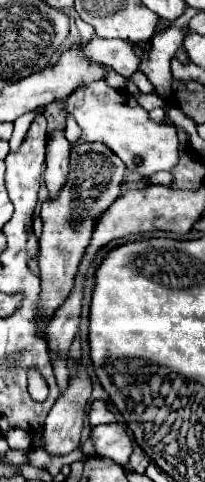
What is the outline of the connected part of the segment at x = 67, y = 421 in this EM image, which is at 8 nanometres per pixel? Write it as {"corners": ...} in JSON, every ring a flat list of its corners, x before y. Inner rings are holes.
{"corners":[[79,366,79,376,75,380,69,380,67,392,63,392,55,406,51,408,41,440,43,450,51,456,65,456,73,452,79,446,81,438,81,426,85,420,85,404,91,396,91,380,85,374,85,370]]}

